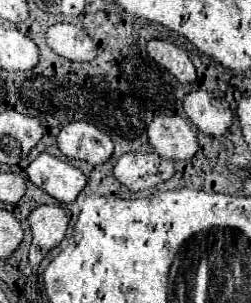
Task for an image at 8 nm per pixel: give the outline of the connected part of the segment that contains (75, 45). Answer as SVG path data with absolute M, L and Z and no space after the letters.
M52 25L46 31L46 43L52 47L52 51L70 61L92 61L96 57L96 43L78 25Z

